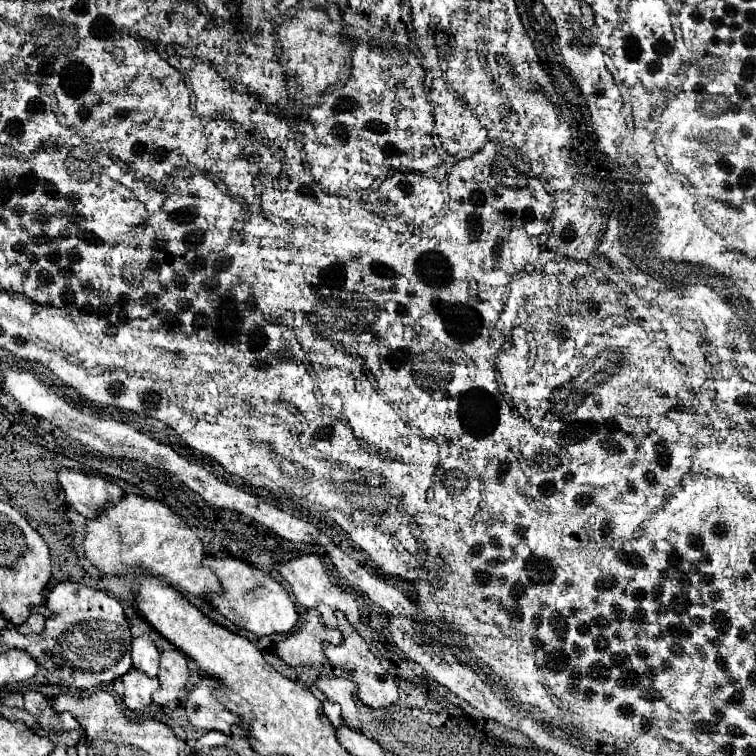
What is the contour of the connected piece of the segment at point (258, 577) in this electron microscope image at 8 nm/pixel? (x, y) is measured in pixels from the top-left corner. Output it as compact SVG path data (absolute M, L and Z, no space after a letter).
M206 558L206 564L214 570L222 584L220 594L208 594L208 602L226 616L236 628L248 630L256 636L268 636L268 634L286 634L298 624L298 612L294 608L294 602L290 600L290 594L266 572L252 568L240 558Z

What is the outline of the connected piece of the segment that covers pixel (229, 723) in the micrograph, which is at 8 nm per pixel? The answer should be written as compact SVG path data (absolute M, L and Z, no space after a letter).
M198 684L188 692L186 700L186 716L194 728L200 730L218 730L230 732L232 726L242 724L240 716L228 712L216 698L214 698L216 684Z

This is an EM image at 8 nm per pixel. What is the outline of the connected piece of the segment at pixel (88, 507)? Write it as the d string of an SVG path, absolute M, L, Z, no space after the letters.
M74 468L58 470L58 482L66 494L66 502L86 518L94 518L106 502L120 502L124 494L116 484L106 482L100 476L88 476Z

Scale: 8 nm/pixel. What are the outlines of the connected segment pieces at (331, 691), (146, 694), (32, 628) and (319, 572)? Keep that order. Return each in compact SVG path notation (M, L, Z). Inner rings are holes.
M322 674L316 678L316 688L324 694L326 700L338 702L342 706L342 720L346 726L354 728L354 720L356 720L356 686L352 680L344 678L344 676L336 676L334 674Z
M130 668L130 672L124 674L120 680L124 684L122 700L130 710L142 710L144 706L152 704L152 694L158 688L156 678L144 676L144 672Z
M32 614L32 616L28 616L28 620L24 622L24 624L20 624L18 626L18 632L22 632L22 634L38 634L38 632L42 632L44 630L44 616L42 614Z
M304 554L304 556L298 556L294 560L288 560L288 562L276 562L274 568L288 582L290 590L294 592L296 602L302 608L314 608L314 610L318 610L318 614L322 616L322 622L326 626L338 628L338 620L336 620L334 610L340 610L352 624L358 624L360 614L358 614L358 604L356 604L355 596L349 590L332 584L332 580L328 578L328 574L324 572L322 562L316 558L316 554Z

